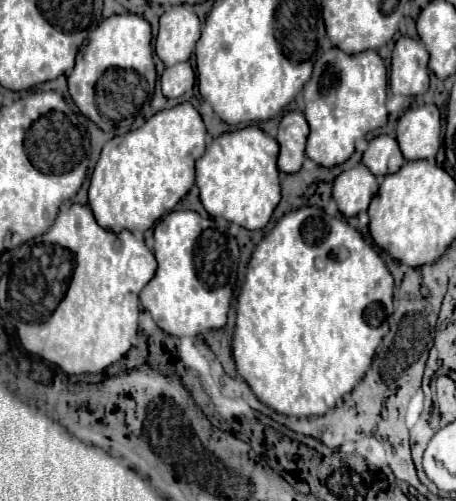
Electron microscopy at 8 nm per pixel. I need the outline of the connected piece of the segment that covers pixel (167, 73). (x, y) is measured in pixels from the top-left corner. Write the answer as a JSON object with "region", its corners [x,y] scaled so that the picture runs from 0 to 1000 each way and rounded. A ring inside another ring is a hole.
{"region":[[[388,126],[366,134],[353,150],[353,182],[366,198],[397,194],[401,186],[419,182],[428,170],[428,142],[414,126]]]}

